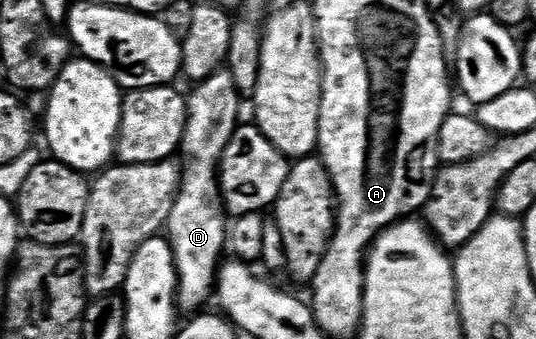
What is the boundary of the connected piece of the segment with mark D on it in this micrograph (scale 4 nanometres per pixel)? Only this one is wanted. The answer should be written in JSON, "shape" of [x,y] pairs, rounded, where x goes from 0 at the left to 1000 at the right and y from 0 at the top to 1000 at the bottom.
{"shape":[[[414,204],[403,209],[401,218],[392,233],[382,233],[379,242],[366,248],[358,260],[360,283],[354,277],[349,292],[349,336],[345,342],[345,398],[338,407],[338,431],[334,437],[336,454],[341,460],[345,454],[345,481],[336,484],[338,496],[338,555],[330,560],[330,578],[323,596],[323,614],[315,631],[315,652],[312,661],[312,702],[315,717],[323,729],[323,755],[326,758],[326,782],[330,785],[330,891],[334,897],[336,914],[360,917],[366,920],[369,912],[366,906],[375,906],[382,894],[382,879],[396,873],[401,858],[401,838],[405,832],[405,805],[416,773],[416,755],[412,749],[422,749],[424,740],[424,625],[420,619],[420,593],[412,581],[412,534],[409,525],[409,496],[412,487],[412,466],[416,451],[424,440],[424,428],[431,416],[435,389],[442,383],[446,372],[446,354],[442,354],[442,336],[450,327],[450,304],[453,304],[451,283],[442,277],[438,263],[438,239],[431,239],[431,215],[424,204]]]}

